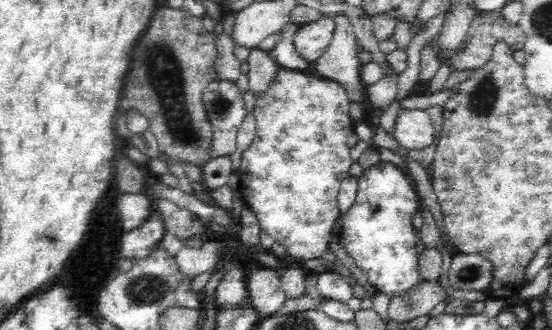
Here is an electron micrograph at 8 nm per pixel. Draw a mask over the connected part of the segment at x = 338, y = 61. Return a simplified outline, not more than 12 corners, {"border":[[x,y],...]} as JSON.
{"border":[[334,16],[336,33],[314,76],[337,82],[367,108],[356,35]]}

